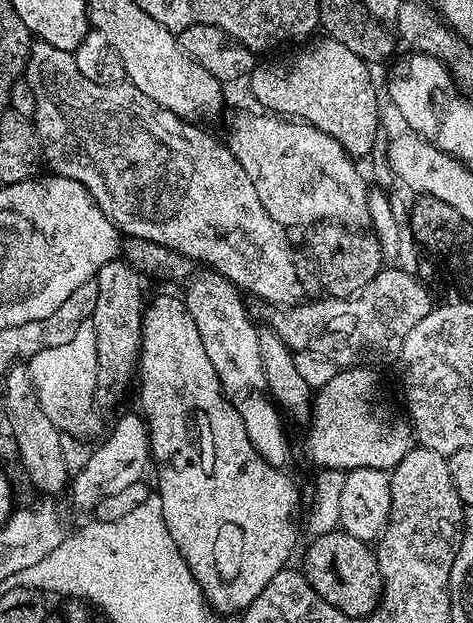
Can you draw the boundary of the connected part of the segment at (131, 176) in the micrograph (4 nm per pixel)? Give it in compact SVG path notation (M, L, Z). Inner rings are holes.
M41 38L35 39L31 43L24 79L29 84L36 102L36 110L32 119L42 143L42 155L48 168L50 164L49 171L53 175L72 178L76 182L80 182L80 186L84 186L88 190L88 194L92 194L92 198L98 203L100 210L104 210L106 217L113 224L118 225L123 233L132 238L139 236L145 240L163 244L166 248L181 253L182 256L189 256L191 261L198 263L199 260L202 266L209 266L213 271L227 276L234 284L238 285L239 289L247 290L246 288L248 288L260 299L267 300L267 305L289 306L299 303L303 299L302 287L296 278L296 256L290 253L290 240L286 237L287 229L280 222L276 222L276 218L272 218L272 214L268 214L268 210L264 210L264 202L260 202L260 194L256 194L256 186L252 186L252 178L248 178L248 174L244 174L244 166L240 166L238 159L230 153L229 147L223 141L221 144L216 137L209 136L204 129L197 128L194 124L185 124L177 116L177 114L179 115L177 111L152 102L152 98L148 98L148 94L140 94L140 90L136 90L129 83L121 82L122 84L114 84L109 88L108 85L102 84L106 82L88 78L82 73L80 66L76 66L74 53L68 50L58 50L56 46L52 46Z

